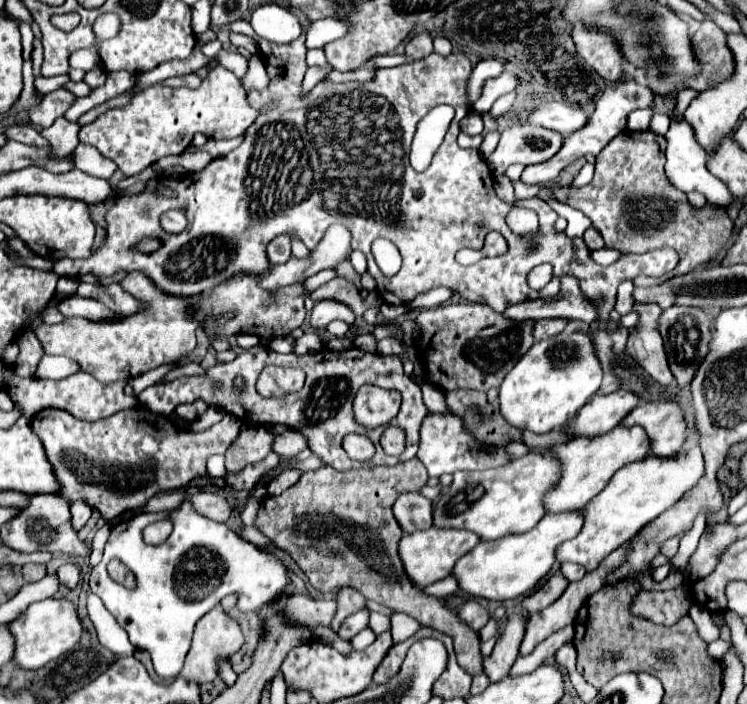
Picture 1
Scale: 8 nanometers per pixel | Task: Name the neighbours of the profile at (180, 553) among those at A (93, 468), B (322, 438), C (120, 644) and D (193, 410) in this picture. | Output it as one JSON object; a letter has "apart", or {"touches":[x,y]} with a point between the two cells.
{"A":{"touches":[118,518]},"B":"apart","C":{"touches":[114,618]},"D":"apart"}

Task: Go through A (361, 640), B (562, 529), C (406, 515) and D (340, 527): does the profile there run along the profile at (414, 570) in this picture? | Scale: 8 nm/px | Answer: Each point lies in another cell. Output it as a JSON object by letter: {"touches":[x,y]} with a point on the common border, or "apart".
{"A":"apart","B":{"touches":[462,556]},"C":{"touches":[417,530]},"D":{"touches":[403,568]}}

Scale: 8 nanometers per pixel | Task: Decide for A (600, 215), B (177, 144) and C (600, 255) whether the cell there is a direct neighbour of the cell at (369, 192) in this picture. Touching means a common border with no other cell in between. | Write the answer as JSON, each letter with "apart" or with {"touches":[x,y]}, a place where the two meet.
{"A":{"touches":[656,249]},"B":{"touches":[253,107]},"C":{"touches":[603,264]}}

